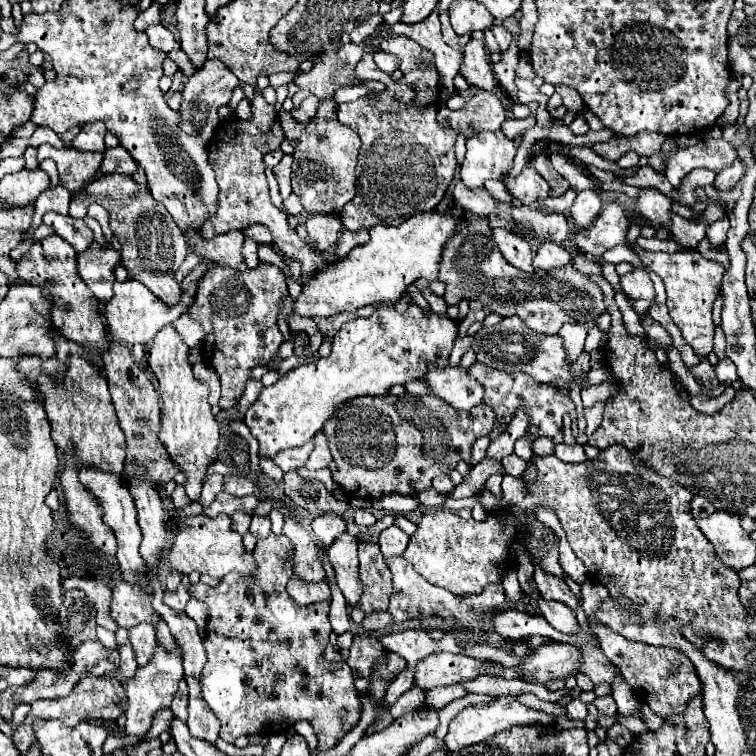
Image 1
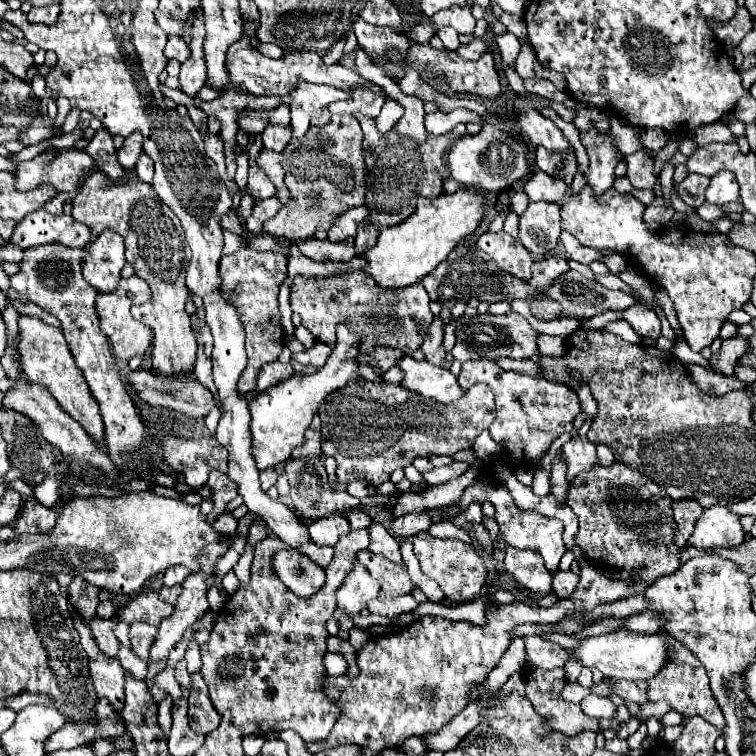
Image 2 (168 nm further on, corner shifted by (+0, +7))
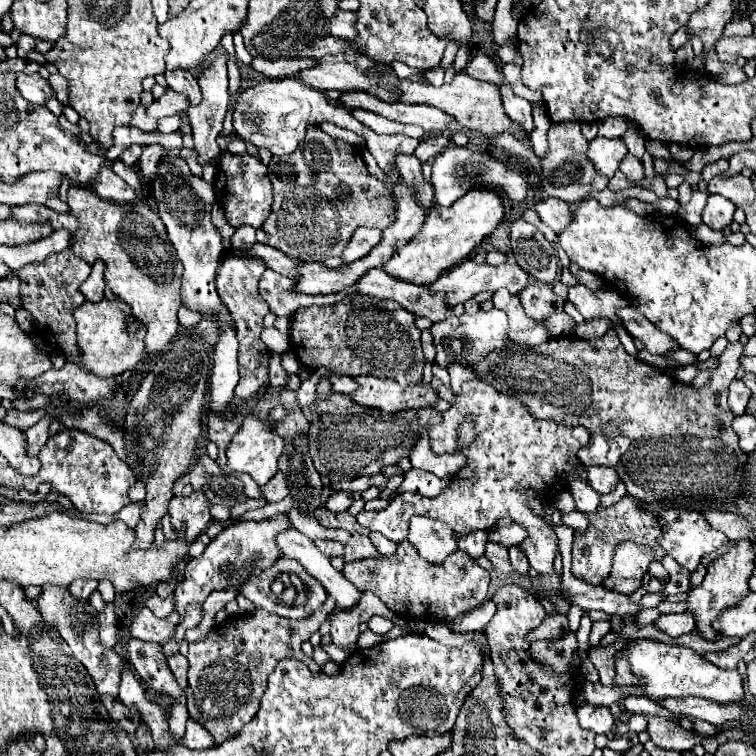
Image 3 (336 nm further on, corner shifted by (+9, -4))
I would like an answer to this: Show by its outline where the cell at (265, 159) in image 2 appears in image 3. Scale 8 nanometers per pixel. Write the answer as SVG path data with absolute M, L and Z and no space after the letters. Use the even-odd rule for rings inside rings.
M221 152L215 182L217 182L215 196L217 196L219 206L223 206L223 210L225 210L225 218L229 222L229 226L233 226L233 228L253 226L259 230L271 210L271 200L273 200L267 166L251 154L237 156L231 152Z

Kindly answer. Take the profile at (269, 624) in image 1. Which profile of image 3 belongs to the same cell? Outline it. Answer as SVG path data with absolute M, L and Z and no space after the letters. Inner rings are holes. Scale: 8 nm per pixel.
M331 596L309 618L289 620L277 614L269 614L265 610L257 610L255 614L235 616L229 622L215 626L205 638L189 644L189 686L185 690L189 716L199 722L213 736L215 744L229 740L239 734L243 724L251 722L259 710L259 700L267 688L267 678L275 670L275 664L283 658L303 660L311 672L319 672L321 668L313 662L313 658L305 656L301 644L311 638L315 630L327 620L327 616L335 610L335 600Z

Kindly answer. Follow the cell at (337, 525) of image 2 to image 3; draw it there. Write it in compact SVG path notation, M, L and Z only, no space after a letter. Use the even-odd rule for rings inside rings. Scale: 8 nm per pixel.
M315 540L315 546L329 558L333 556L343 556L343 544L341 542L333 542L333 540Z

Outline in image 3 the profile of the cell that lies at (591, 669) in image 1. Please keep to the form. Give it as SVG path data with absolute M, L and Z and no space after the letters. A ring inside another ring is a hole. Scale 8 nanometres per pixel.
M645 716L649 722L649 736L651 740L665 750L677 750L677 752L685 752L685 750L693 750L695 746L701 744L703 736L683 730L679 726L679 722L669 722L661 716Z

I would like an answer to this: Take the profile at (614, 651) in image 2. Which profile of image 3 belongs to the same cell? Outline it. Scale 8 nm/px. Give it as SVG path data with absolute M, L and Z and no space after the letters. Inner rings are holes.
M629 640L623 652L617 652L615 656L629 658L633 674L643 678L639 688L643 688L651 700L669 696L671 698L701 696L723 704L723 702L743 702L745 698L743 678L737 670L721 670L685 646L673 646L655 640Z

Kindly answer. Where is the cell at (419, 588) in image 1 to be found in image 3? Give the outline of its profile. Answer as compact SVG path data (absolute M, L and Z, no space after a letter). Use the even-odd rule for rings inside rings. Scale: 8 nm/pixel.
M351 534L349 542L345 544L345 560L353 562L353 560L371 558L371 556L379 556L379 552L373 548L371 540L361 534Z

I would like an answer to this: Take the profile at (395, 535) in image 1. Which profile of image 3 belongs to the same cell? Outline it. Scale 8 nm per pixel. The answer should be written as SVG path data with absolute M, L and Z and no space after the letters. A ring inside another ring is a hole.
M425 516L411 518L407 540L413 542L419 554L433 564L441 564L451 552L459 550L459 534L455 534L449 524Z

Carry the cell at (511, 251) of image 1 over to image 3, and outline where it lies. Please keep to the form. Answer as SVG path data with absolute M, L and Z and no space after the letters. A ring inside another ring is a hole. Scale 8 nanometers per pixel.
M465 260L461 264L457 264L455 268L443 272L439 276L439 280L435 280L433 284L427 284L427 290L431 294L443 294L447 300L447 308L453 308L455 304L463 304L465 300L477 296L483 290L499 290L499 288L507 288L511 294L519 294L525 286L529 284L529 276L527 272L523 272L515 260L509 260L501 266L489 266L489 264L477 264L475 260Z

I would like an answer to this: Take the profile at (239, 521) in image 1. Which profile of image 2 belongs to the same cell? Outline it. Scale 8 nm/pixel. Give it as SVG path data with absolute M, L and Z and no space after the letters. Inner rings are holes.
M224 513L220 519L214 521L214 529L218 533L222 533L222 535L234 535L236 533L236 525L238 525L238 521L230 513Z

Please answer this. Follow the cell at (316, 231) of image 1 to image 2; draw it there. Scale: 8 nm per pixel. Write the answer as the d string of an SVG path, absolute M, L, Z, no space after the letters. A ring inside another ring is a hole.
M366 207L348 209L348 213L342 213L340 217L336 217L336 223L328 229L328 239L330 241L342 241L346 237L356 235L356 227L360 223L364 223L366 215L368 215Z

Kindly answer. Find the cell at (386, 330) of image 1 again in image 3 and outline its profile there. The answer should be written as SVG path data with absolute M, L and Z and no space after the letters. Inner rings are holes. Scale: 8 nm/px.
M281 406L275 408L275 410L271 410L271 418L269 420L257 420L253 416L247 416L243 420L241 430L237 432L237 436L233 436L231 444L227 446L227 452L225 452L227 466L233 472L245 472L245 474L249 474L259 486L267 484L275 476L277 462L279 462L279 456L283 452L283 438L279 438L279 436L275 436L271 432L271 424L275 420L281 420L283 416L287 416L287 412Z

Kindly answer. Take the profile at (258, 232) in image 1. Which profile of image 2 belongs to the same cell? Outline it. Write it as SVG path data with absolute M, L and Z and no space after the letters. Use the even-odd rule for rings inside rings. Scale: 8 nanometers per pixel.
M332 115L328 125L310 127L300 139L290 139L282 151L286 185L296 187L292 201L280 213L264 223L264 233L286 237L290 241L312 237L316 229L328 231L332 221L350 207L364 205L364 157L362 129L352 115Z

